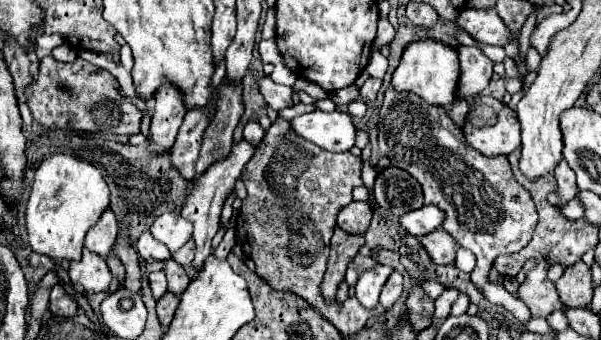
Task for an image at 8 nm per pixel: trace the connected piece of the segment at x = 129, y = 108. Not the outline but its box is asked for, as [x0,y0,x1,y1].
[26,56,142,136]

